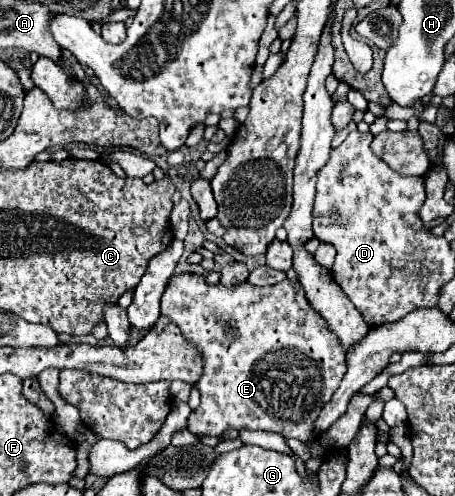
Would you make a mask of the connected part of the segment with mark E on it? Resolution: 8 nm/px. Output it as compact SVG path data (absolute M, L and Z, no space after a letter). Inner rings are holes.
M180 273L172 275L162 295L160 311L174 321L182 335L196 345L204 361L204 373L196 387L202 393L202 403L188 417L188 431L194 435L222 435L228 429L264 429L276 431L284 437L300 439L312 445L312 455L324 455L316 437L312 435L312 423L320 413L320 405L326 405L338 389L346 359L338 337L326 329L326 321L310 309L302 285L298 281L284 279L278 285L254 287L248 281L236 287L224 287L222 283L208 285L204 275Z

